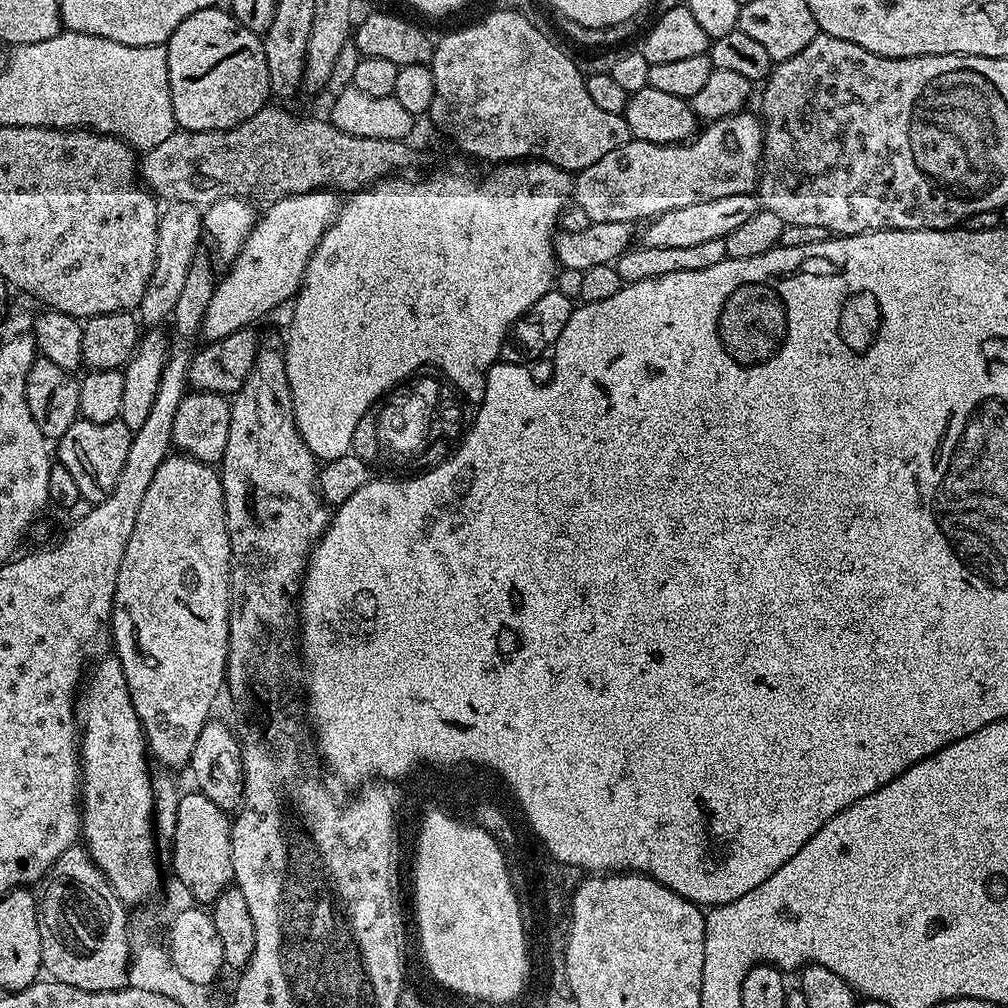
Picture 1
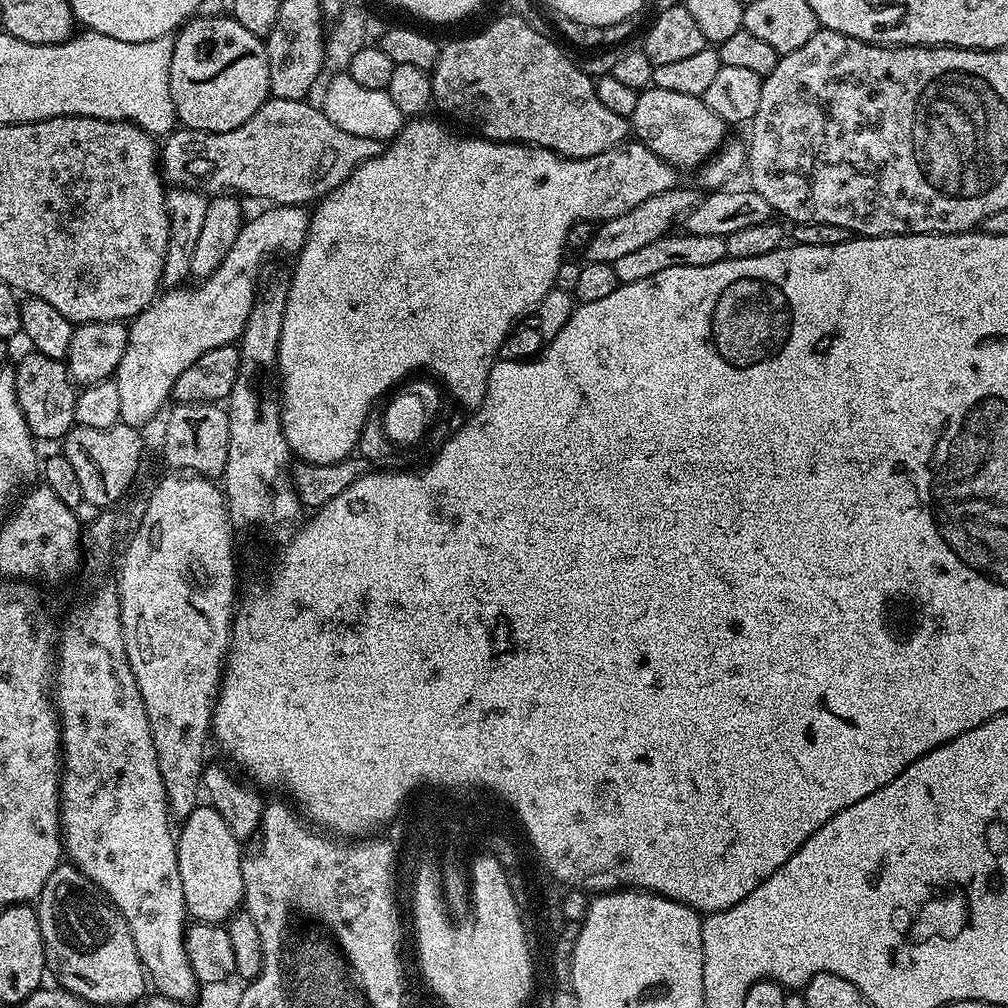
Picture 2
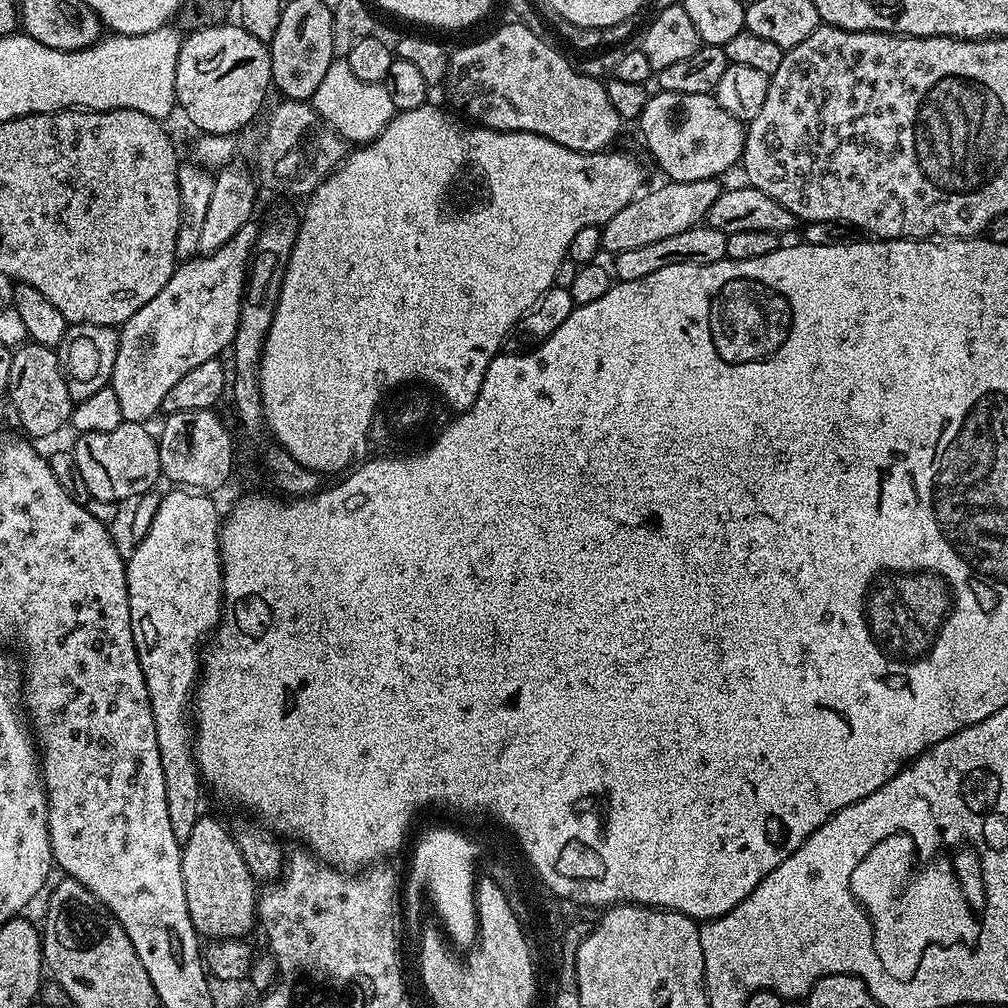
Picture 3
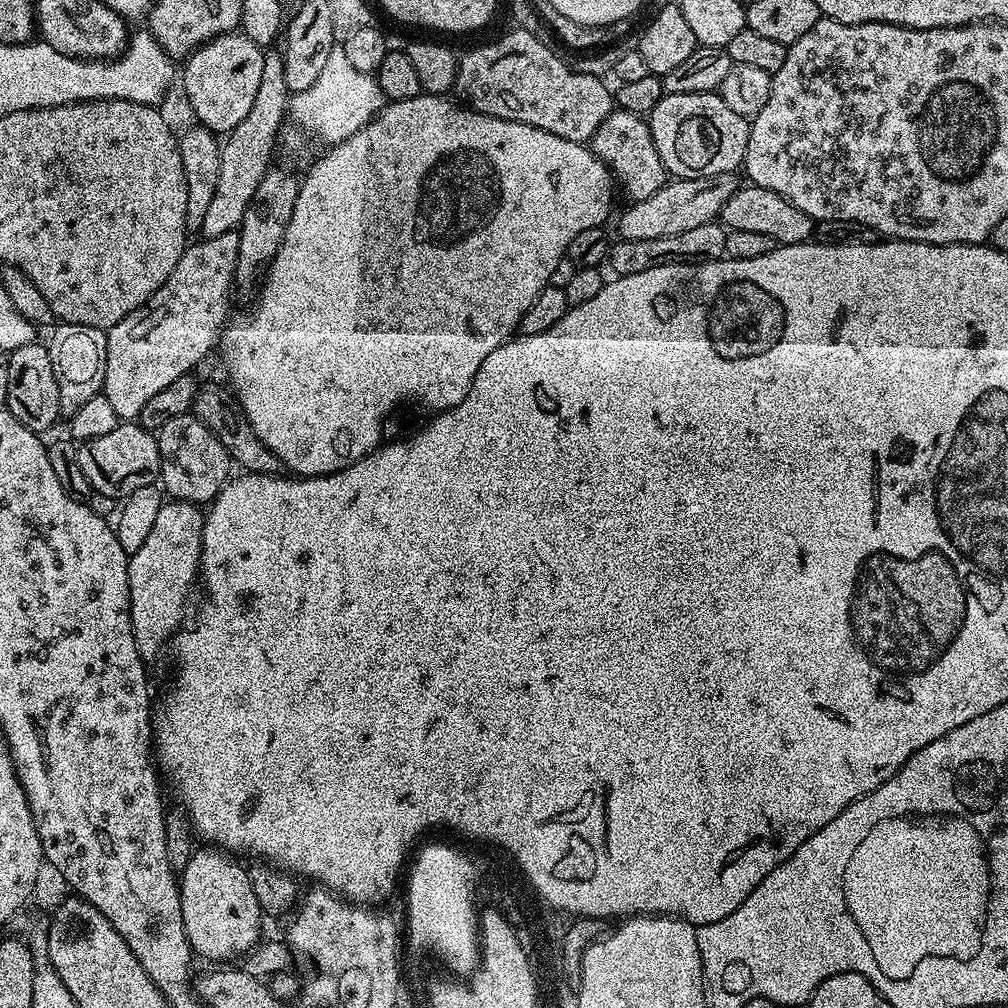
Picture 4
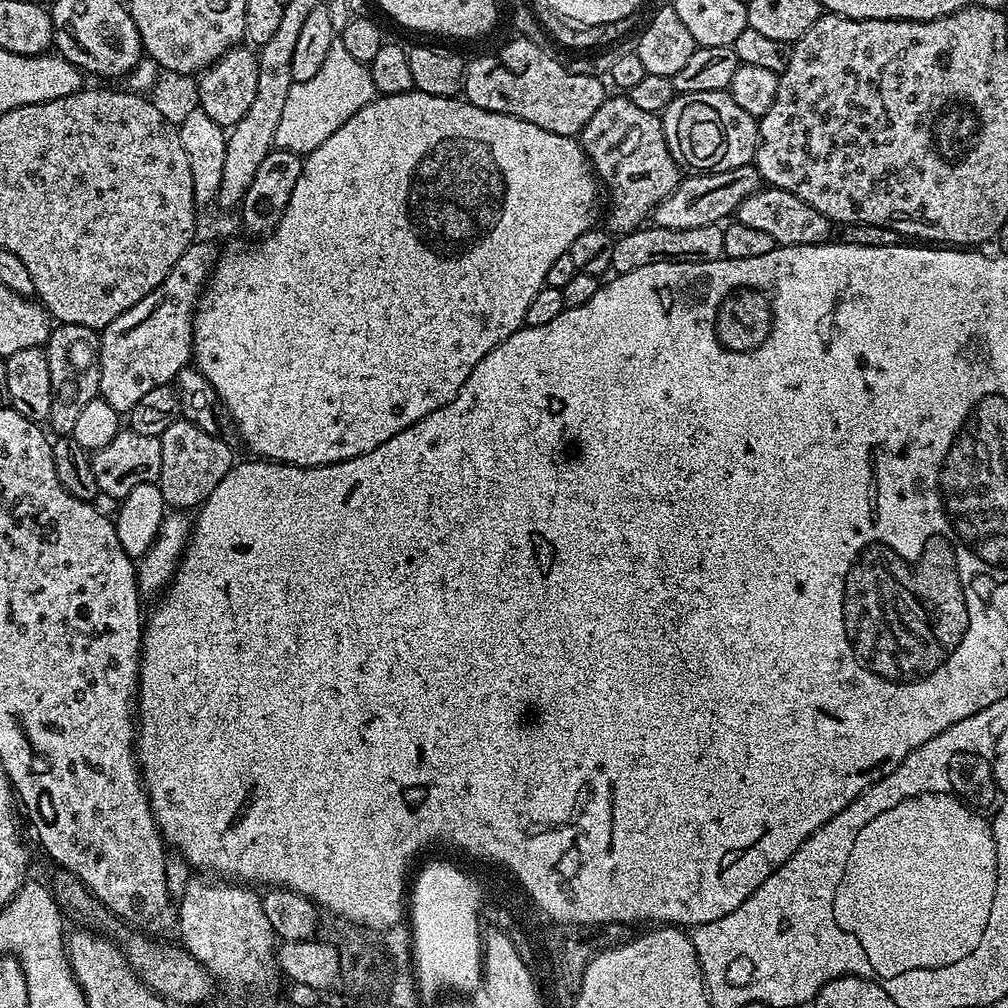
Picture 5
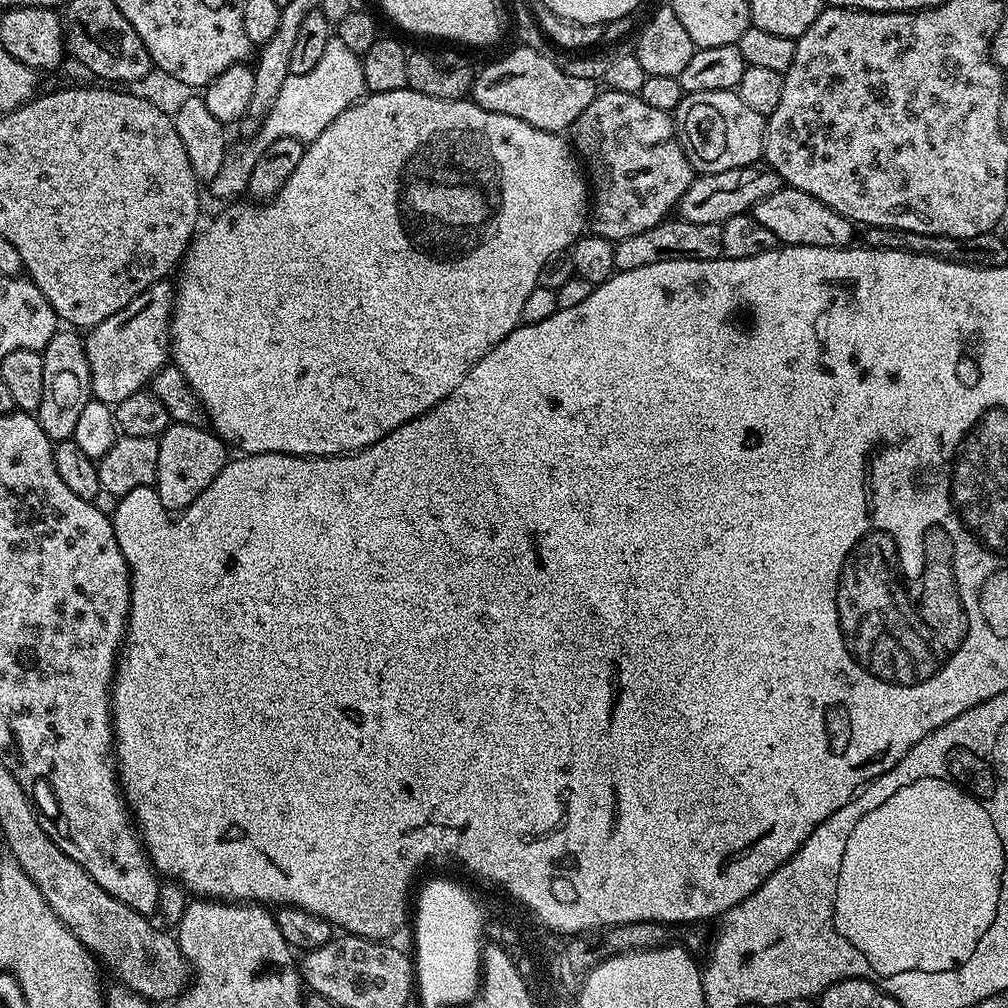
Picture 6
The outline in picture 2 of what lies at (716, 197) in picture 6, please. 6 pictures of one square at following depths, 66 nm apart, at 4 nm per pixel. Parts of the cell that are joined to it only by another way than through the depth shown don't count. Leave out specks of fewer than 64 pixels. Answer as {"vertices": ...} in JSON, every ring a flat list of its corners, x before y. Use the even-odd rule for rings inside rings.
{"vertices":[[677,186,662,194,654,194,646,202,642,202,642,206,636,206,634,210,626,210,626,214,618,214,618,218,603,221,588,239,587,259,612,265,625,254,630,254,632,251,648,245,649,242,669,235,675,229,672,227,675,226,676,220,683,221,689,210,696,205,698,192,695,187,693,188]]}

